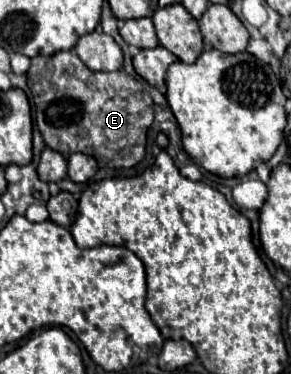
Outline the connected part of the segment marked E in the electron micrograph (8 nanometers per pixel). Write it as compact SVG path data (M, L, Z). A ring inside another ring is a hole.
M60 51L50 57L38 55L32 59L32 67L28 71L28 87L36 103L36 123L50 149L62 153L64 157L72 153L88 153L88 155L104 153L106 159L108 153L108 165L118 169L134 167L136 163L142 161L146 147L146 133L154 121L154 103L150 93L144 89L144 85L136 77L128 75L124 69L112 73L90 71L74 51Z

